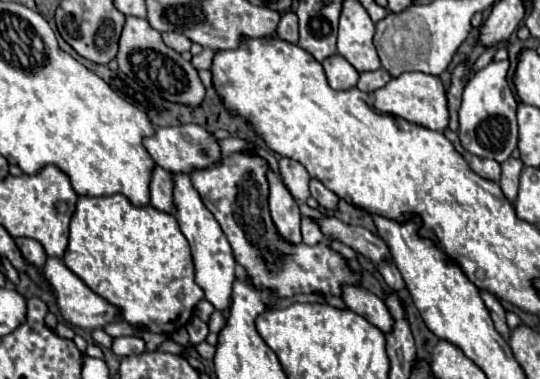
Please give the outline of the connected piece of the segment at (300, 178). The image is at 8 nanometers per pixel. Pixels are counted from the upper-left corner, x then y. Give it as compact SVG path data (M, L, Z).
M282 158L280 160L280 176L282 176L284 184L288 186L290 194L298 202L306 202L306 198L310 196L310 192L308 192L310 176L308 176L306 168L300 162L294 162L290 158Z

